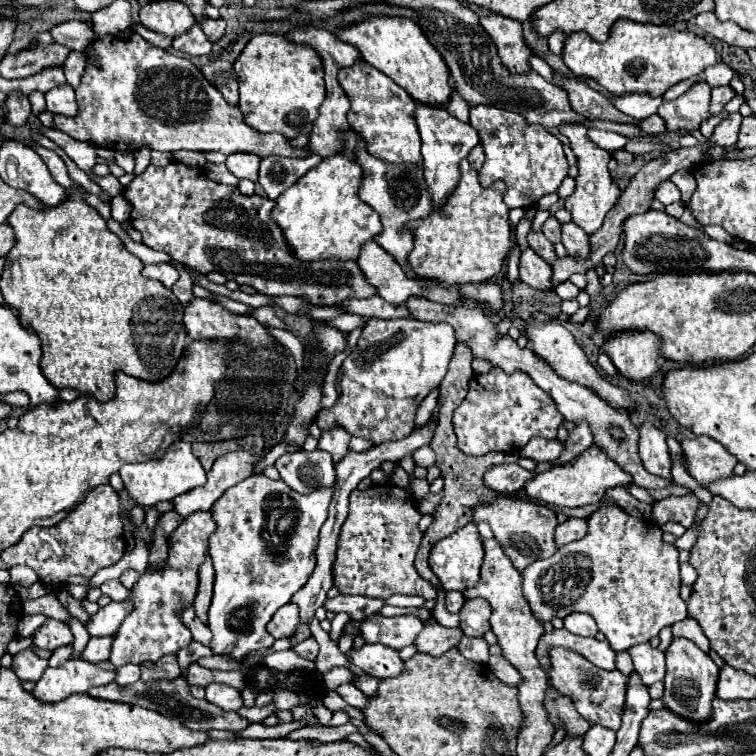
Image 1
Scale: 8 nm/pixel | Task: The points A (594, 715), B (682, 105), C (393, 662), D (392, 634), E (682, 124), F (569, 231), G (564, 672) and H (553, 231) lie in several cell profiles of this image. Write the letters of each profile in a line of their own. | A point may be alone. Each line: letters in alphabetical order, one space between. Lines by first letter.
A G
B E
C
D
F
H

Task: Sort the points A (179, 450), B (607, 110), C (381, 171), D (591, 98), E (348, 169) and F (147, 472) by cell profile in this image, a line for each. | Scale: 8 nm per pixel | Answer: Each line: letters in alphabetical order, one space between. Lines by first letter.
A F
B D
C
E

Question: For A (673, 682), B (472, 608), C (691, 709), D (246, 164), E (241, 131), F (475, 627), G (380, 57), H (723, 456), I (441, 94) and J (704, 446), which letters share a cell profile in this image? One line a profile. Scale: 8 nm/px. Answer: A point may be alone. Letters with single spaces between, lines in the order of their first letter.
A C
B F
D
E
G I
H J

